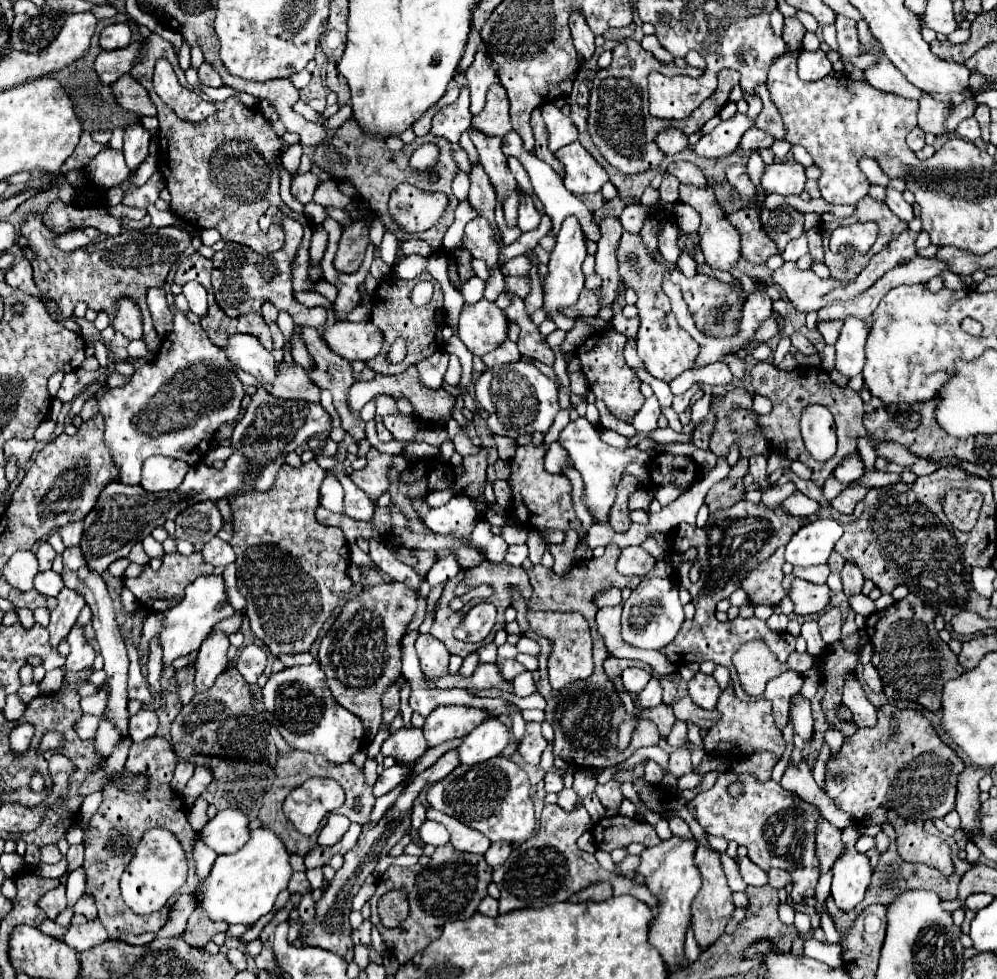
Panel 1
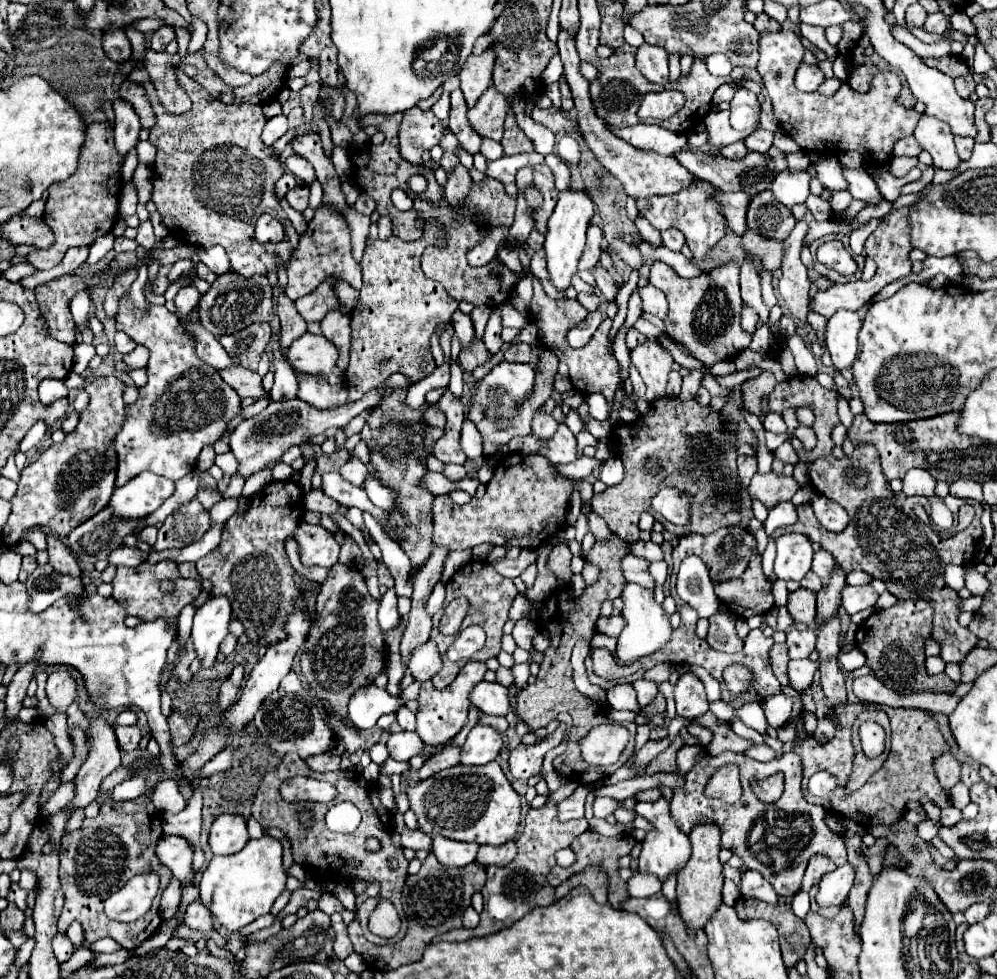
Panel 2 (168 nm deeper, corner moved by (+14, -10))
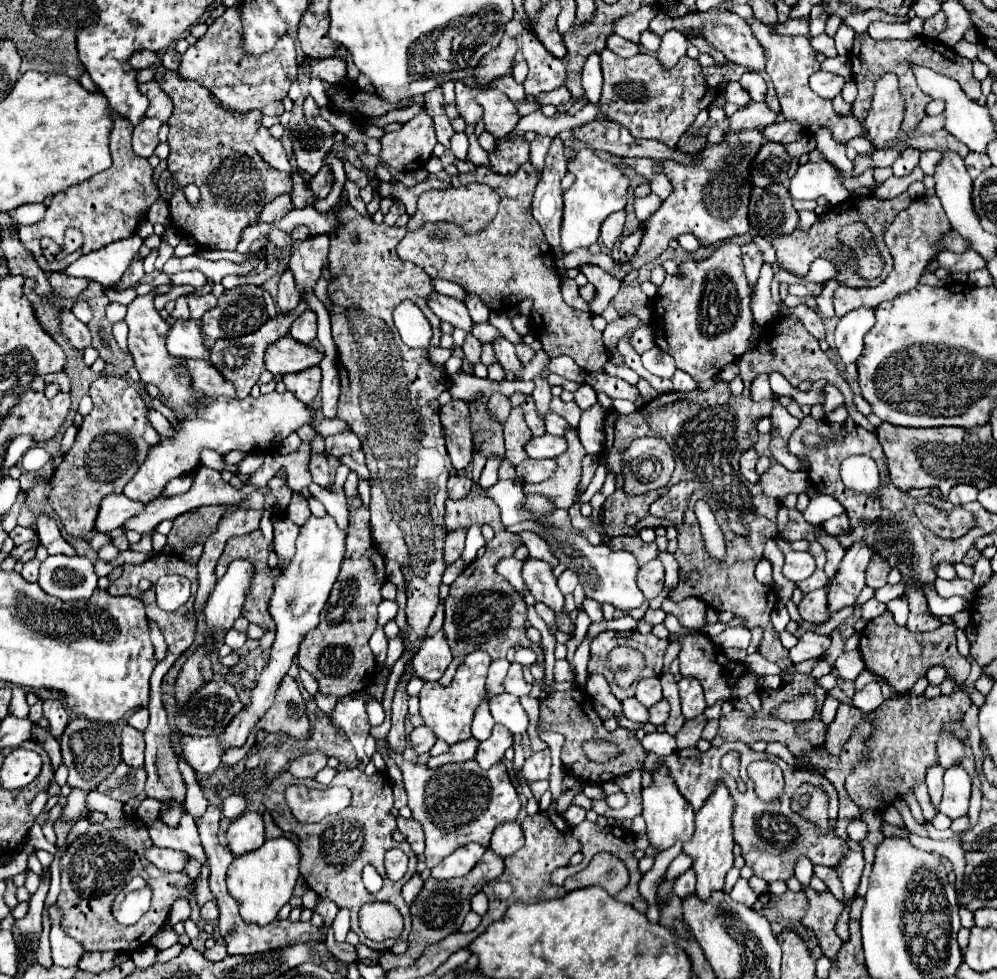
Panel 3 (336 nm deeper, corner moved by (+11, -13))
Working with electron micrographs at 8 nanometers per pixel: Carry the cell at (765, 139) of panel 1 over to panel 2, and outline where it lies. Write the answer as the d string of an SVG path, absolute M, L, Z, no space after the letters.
M756 129L752 135L748 135L744 139L744 145L748 151L756 151L756 153L766 153L772 145L772 133L766 129Z

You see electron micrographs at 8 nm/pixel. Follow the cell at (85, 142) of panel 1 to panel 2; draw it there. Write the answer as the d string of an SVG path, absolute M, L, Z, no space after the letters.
M94 123L88 127L86 131L86 139L82 143L80 149L80 159L78 159L78 169L72 177L64 179L64 181L56 181L48 187L48 201L46 201L46 211L44 211L44 221L50 225L50 229L56 233L56 241L50 249L46 251L34 251L28 255L28 261L36 267L36 269L52 269L54 265L58 265L64 257L64 253L70 247L80 247L80 245L92 245L98 237L106 235L112 225L118 219L118 195L120 195L120 165L124 163L124 157L120 157L114 149L114 135L108 123Z

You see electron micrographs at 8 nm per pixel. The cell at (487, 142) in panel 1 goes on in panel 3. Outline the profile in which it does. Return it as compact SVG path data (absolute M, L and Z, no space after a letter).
M455 82L455 94L457 94L457 110L463 116L467 124L477 124L483 116L483 108L475 102L477 90L467 88L463 82Z

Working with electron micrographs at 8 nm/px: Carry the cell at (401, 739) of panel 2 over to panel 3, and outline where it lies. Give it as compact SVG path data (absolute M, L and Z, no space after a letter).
M419 726L419 728L415 728L415 730L411 732L411 746L413 746L415 752L419 752L419 754L429 752L429 750L433 748L435 740L437 740L435 734L429 732L427 726Z

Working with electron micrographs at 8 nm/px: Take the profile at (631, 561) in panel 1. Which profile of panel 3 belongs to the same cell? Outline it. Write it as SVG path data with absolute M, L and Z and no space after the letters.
M651 560L645 566L641 566L641 570L637 574L637 584L639 584L639 590L643 592L647 602L651 602L655 596L659 596L663 590L663 564L661 564L661 560Z

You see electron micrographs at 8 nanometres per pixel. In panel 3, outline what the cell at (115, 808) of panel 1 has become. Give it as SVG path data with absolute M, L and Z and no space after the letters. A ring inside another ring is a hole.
M135 822L133 828L115 828L105 830L101 824L91 824L87 834L75 840L61 856L61 894L57 904L63 908L63 930L79 940L87 952L95 950L113 950L119 954L135 952L145 946L153 934L165 926L167 914L175 900L191 900L195 896L195 882L187 872L167 872L155 868L145 856L143 850L153 842L147 828L141 822ZM133 876L141 876L153 890L153 902L149 912L133 926L119 926L111 916L111 904L115 896L123 890L125 882Z

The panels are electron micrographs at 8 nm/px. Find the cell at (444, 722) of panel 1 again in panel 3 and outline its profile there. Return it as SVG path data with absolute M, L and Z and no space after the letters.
M471 652L463 658L463 662L457 668L457 674L449 686L441 686L439 682L425 682L419 698L421 698L421 716L425 720L425 726L429 726L437 738L445 740L447 744L455 744L461 740L467 740L471 736L471 720L475 708L481 704L485 696L485 678L489 670L491 658L487 652Z

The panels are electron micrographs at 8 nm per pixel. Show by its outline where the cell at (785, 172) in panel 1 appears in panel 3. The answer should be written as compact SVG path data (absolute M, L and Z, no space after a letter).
M827 160L807 162L799 166L797 174L789 182L789 192L795 200L817 200L825 196L833 206L841 204L847 198L841 172L835 172Z

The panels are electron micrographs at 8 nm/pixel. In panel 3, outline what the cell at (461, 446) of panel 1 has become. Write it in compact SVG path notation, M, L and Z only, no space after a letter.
M451 400L445 406L441 406L439 416L441 416L441 426L445 430L445 446L453 462L453 468L463 470L471 464L473 458L467 402Z

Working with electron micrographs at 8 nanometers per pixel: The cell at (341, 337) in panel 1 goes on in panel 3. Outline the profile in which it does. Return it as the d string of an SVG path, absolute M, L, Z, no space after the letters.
M291 336L279 338L271 344L265 352L265 368L271 374L287 374L287 372L301 372L309 366L317 366L323 360L323 354L313 346L301 344Z

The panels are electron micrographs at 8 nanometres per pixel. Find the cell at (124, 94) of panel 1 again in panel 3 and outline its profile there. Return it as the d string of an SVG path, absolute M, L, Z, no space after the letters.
M153 80L147 84L139 84L139 90L149 98L149 108L147 114L149 118L159 118L161 122L167 122L171 112L173 112L173 102L171 98L161 90L161 86Z

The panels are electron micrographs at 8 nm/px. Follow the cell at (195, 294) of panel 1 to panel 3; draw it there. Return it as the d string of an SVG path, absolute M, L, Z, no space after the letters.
M189 294L189 296L187 296L187 304L189 304L189 308L191 308L191 318L193 318L193 320L201 320L201 316L203 316L207 310L215 308L217 298L215 298L213 294L205 294L205 296Z

